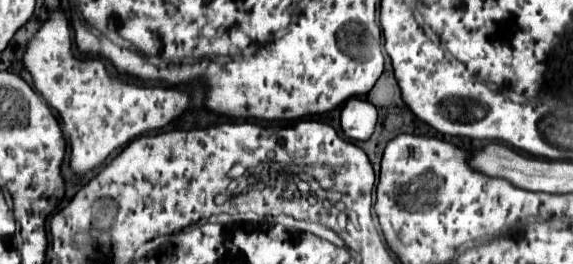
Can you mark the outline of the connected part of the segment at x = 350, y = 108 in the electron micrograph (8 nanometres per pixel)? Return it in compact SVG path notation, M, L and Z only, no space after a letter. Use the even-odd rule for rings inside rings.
M349 99L341 111L341 129L353 141L367 141L377 125L377 109L365 99Z

